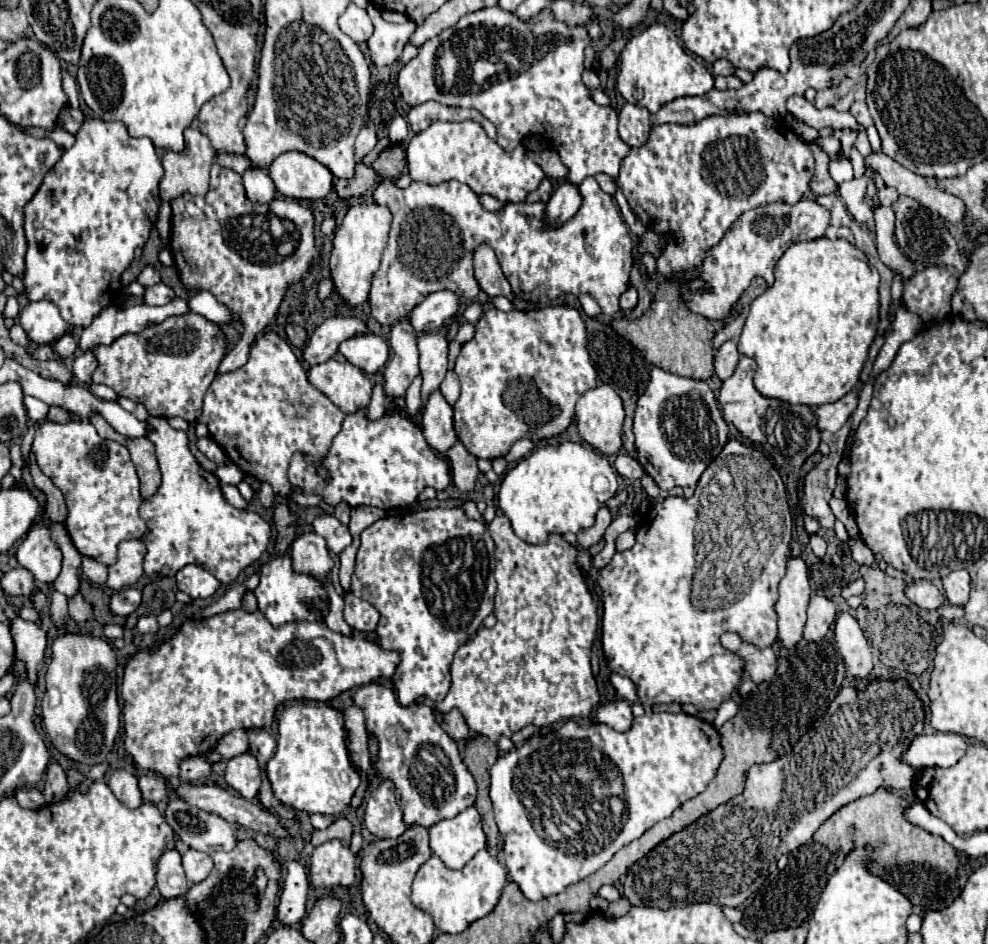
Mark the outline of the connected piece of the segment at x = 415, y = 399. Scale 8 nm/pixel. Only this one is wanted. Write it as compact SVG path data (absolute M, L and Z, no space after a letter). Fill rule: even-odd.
M418 377L418 379L412 381L412 385L406 391L408 413L418 413L418 409L420 409L420 385L422 385L422 379Z

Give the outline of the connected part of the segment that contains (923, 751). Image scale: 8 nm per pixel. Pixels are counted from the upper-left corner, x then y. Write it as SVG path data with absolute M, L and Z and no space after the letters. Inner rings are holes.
M956 733L918 735L902 751L902 761L910 767L952 767L964 755L968 739Z

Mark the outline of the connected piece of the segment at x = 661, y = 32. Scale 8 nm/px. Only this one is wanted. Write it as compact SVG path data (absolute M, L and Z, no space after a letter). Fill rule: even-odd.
M656 23L628 39L620 55L620 73L616 79L616 87L628 103L646 107L654 115L662 105L678 97L706 95L714 87L714 77L708 73L704 61L700 65L680 47L678 37L672 29Z

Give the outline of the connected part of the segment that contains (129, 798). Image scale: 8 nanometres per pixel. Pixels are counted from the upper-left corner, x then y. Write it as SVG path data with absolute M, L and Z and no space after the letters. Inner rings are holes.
M114 771L110 781L108 781L114 797L128 809L136 809L142 805L142 795L138 789L138 777L128 773L128 771Z

